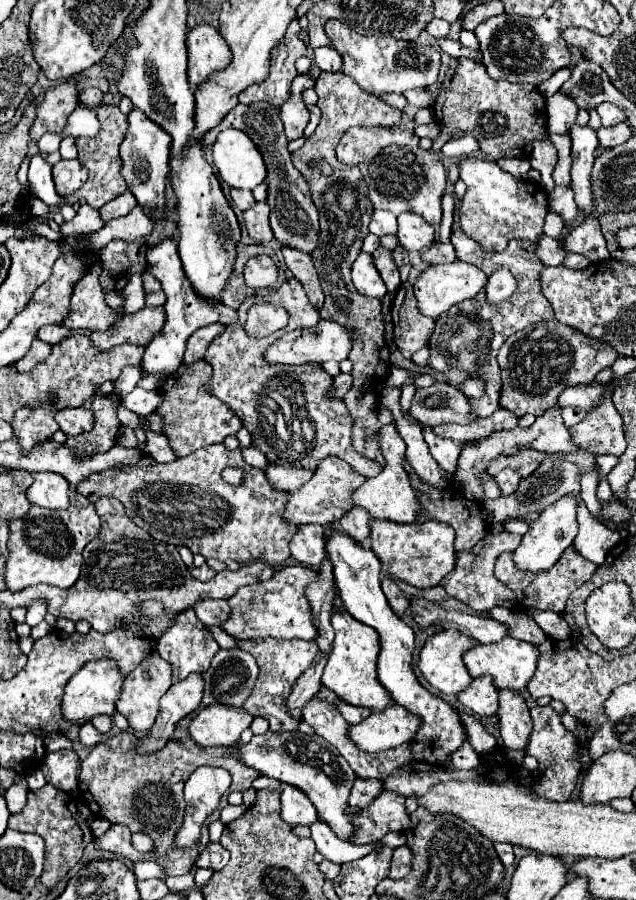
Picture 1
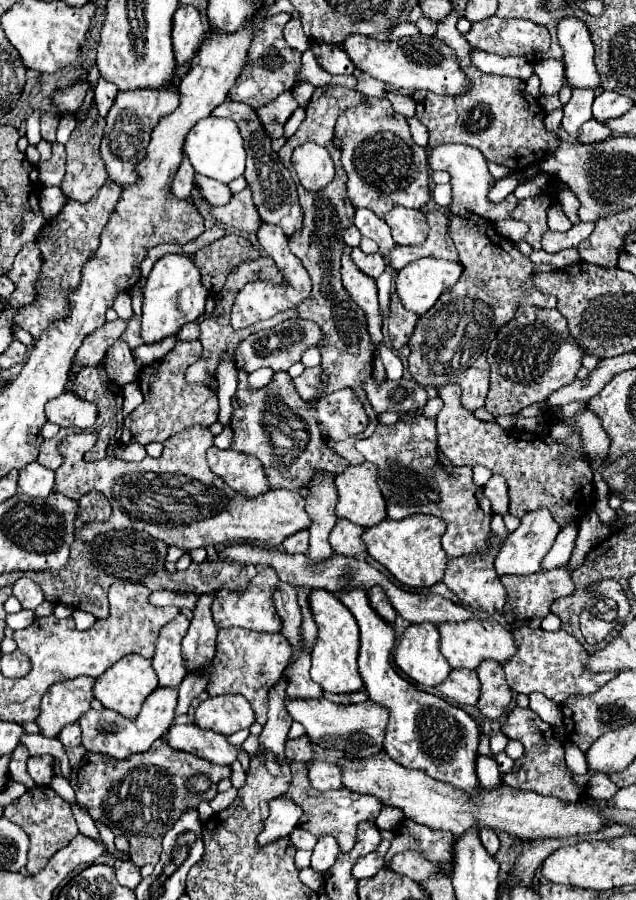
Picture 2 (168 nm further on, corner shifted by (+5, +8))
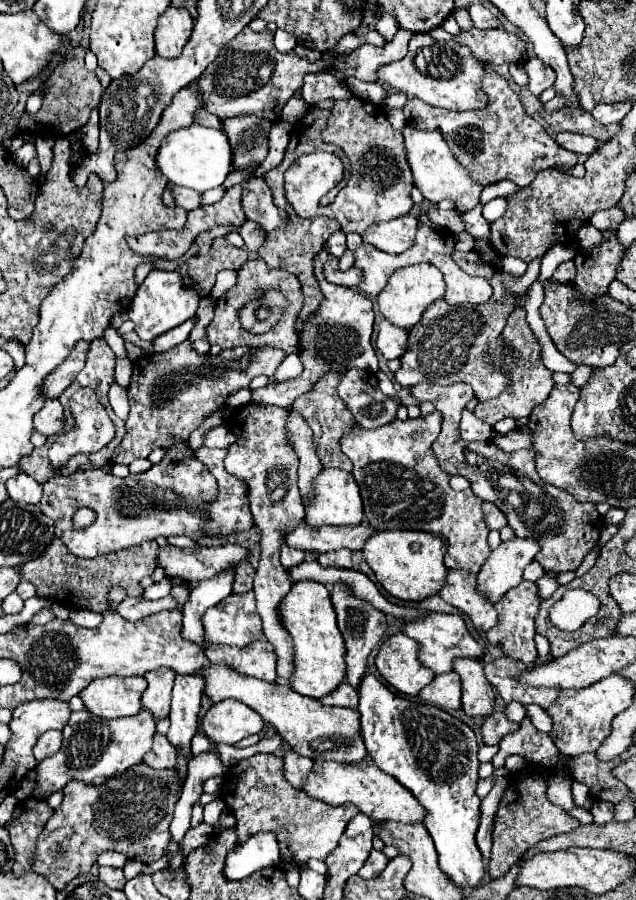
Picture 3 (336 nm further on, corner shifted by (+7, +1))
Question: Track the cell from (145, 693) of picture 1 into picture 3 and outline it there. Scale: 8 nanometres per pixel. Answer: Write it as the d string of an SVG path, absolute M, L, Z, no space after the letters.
M139 675L133 677L103 677L95 679L81 691L85 709L105 717L129 717L141 711L141 695L147 687L147 681Z

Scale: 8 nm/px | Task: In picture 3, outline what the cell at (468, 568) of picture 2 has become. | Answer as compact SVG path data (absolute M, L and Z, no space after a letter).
M447 571L445 587L439 593L449 605L467 613L475 629L489 631L497 623L495 605L477 589L477 577L473 573Z

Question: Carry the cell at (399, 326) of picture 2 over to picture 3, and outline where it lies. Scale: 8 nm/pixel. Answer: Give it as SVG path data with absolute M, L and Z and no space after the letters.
M383 319L383 323L379 325L377 347L385 359L399 359L407 349L407 331Z

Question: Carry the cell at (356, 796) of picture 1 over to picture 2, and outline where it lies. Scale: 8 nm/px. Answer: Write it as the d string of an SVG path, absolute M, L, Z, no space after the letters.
M311 760L311 764L307 764L307 778L311 778L311 786L315 790L341 788L341 770L327 760Z

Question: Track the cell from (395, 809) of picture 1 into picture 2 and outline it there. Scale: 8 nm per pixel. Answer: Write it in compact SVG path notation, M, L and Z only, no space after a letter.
M289 764L289 766L291 766L291 776L293 778L291 778L291 788L287 790L287 798L291 798L303 810L303 816L299 818L297 828L311 832L315 838L321 838L321 836L329 834L337 840L341 852L349 852L353 848L353 842L355 842L357 824L363 822L363 820L375 820L377 814L381 812L383 804L375 796L357 794L357 792L351 792L347 788L327 790L327 792L313 790L309 780L307 780L305 764Z

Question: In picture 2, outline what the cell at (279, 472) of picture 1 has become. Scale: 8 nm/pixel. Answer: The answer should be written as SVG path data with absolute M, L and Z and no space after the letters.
M211 446L207 450L207 460L211 470L225 480L227 486L241 492L247 498L255 498L269 490L267 478L257 458L233 452L233 450L219 450Z

